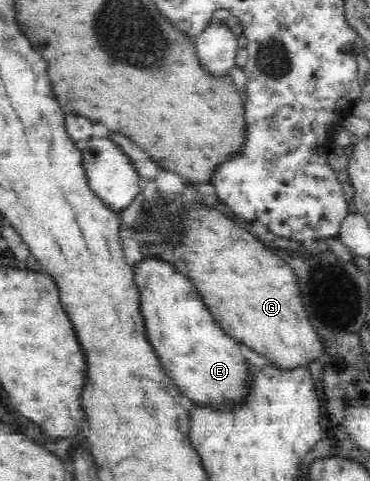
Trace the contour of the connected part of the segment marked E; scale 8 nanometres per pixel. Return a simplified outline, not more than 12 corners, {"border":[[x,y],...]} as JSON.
{"border":[[170,263],[132,267],[145,336],[186,401],[233,406],[240,343]]}

